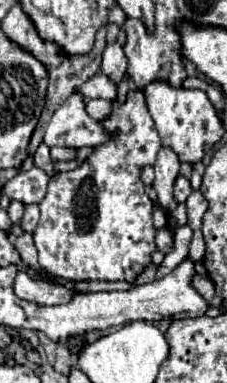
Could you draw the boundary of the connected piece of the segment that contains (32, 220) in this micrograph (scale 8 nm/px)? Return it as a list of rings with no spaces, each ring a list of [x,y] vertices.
[[[37,207],[25,209],[25,215],[23,215],[23,219],[21,219],[21,227],[23,227],[23,231],[27,231],[27,233],[33,233],[33,231],[35,231],[35,227],[37,227],[37,223],[39,223]]]

